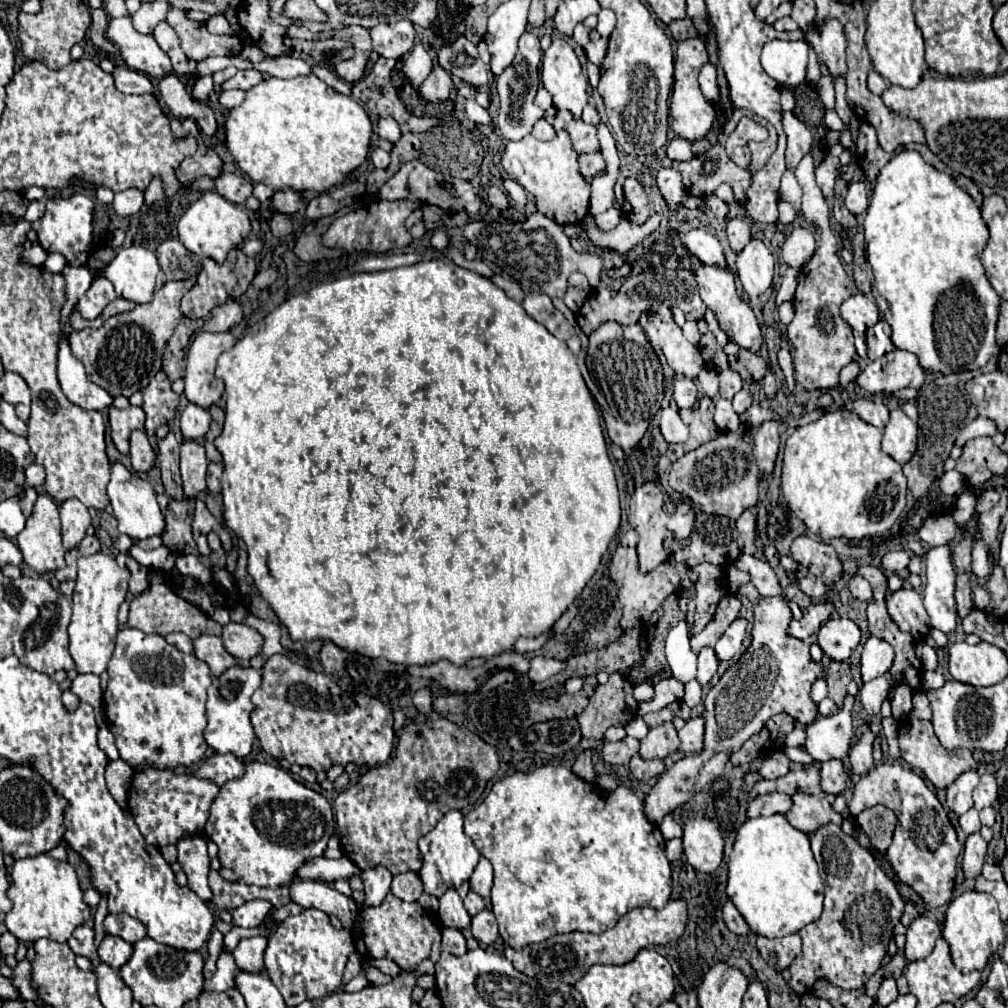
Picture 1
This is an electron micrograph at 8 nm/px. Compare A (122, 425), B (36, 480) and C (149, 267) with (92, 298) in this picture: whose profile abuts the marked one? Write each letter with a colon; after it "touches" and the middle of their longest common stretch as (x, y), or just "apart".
A: apart
B: apart
C: touches (110, 281)

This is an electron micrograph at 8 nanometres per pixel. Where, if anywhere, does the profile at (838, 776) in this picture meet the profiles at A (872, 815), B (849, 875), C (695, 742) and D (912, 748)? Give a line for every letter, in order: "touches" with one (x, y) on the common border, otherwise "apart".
A: apart
B: apart
C: apart
D: apart

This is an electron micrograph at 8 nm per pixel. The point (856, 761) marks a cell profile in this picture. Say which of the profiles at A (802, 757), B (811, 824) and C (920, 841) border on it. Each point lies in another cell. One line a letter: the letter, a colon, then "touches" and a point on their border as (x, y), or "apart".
A: apart
B: apart
C: touches (867, 773)

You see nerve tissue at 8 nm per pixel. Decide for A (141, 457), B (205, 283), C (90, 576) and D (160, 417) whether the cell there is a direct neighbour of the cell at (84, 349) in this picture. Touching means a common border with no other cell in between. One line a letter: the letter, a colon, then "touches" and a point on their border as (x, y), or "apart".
A: apart
B: touches (180, 303)
C: apart
D: touches (151, 379)

